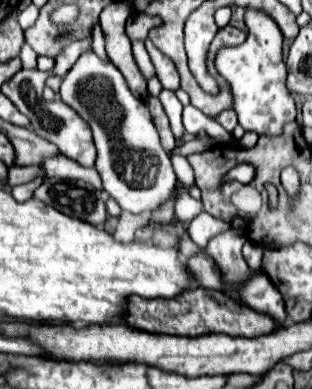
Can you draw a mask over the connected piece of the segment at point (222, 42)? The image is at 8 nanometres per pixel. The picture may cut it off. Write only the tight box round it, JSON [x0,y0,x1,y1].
[208,26,246,78]

